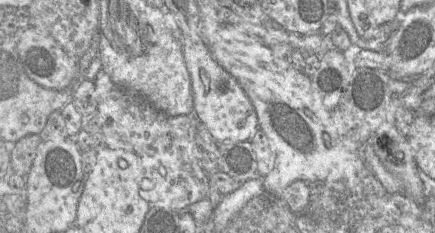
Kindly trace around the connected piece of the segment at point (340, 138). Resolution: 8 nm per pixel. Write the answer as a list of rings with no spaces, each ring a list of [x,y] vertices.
[[[222,25],[208,41],[208,48],[214,57],[214,59],[230,74],[232,75],[244,89],[248,97],[250,98],[254,109],[258,117],[258,128],[261,128],[269,138],[274,150],[274,167],[273,169],[262,178],[264,192],[270,193],[277,197],[282,197],[283,191],[286,187],[295,180],[320,181],[320,182],[332,182],[339,180],[344,176],[356,175],[356,171],[360,171],[365,167],[365,163],[360,155],[360,150],[350,150],[344,144],[344,137],[346,137],[346,128],[344,127],[343,119],[339,113],[339,110],[327,109],[321,101],[319,93],[312,85],[311,77],[307,76],[303,71],[295,70],[288,62],[287,58],[275,54],[270,47],[264,45],[259,40],[249,35],[246,32],[240,31],[231,25]]]

